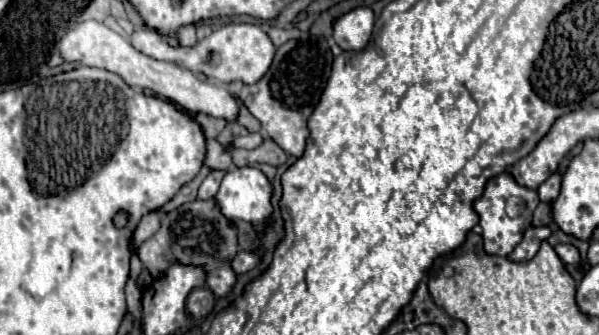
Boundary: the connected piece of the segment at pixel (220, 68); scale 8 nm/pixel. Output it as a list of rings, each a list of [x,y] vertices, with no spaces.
[[[227,24],[219,30],[215,30],[211,36],[197,42],[197,46],[193,46],[193,48],[185,48],[185,46],[171,48],[153,30],[135,30],[129,40],[135,50],[139,50],[155,60],[177,62],[195,74],[197,72],[207,74],[209,78],[217,80],[219,84],[231,84],[231,82],[255,84],[255,80],[263,78],[263,74],[267,72],[267,68],[271,66],[271,60],[275,56],[275,46],[273,46],[271,38],[257,24]]]

